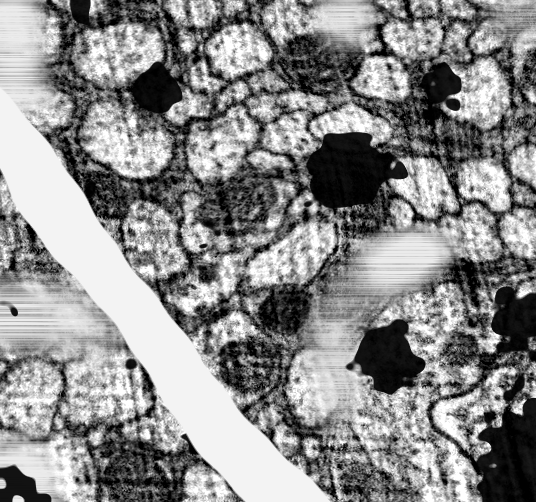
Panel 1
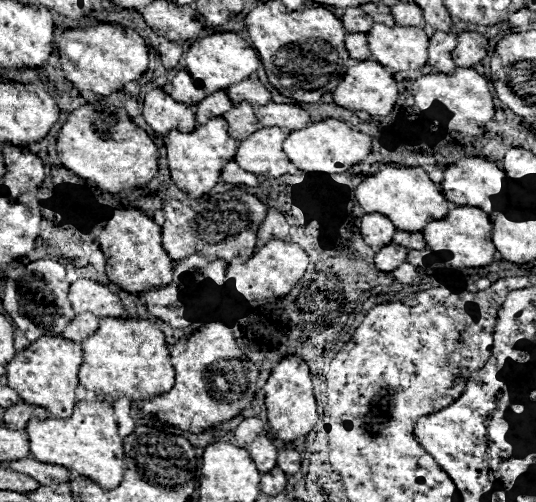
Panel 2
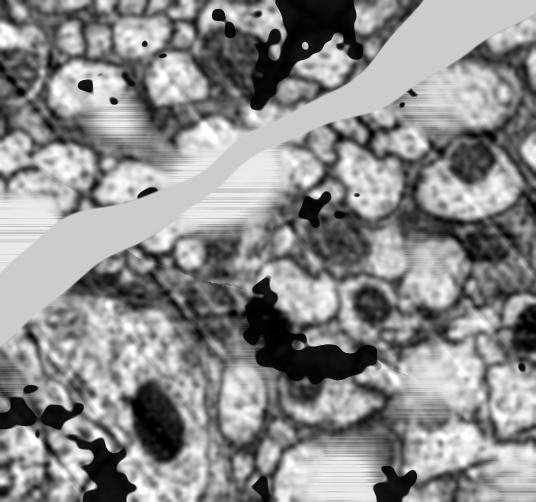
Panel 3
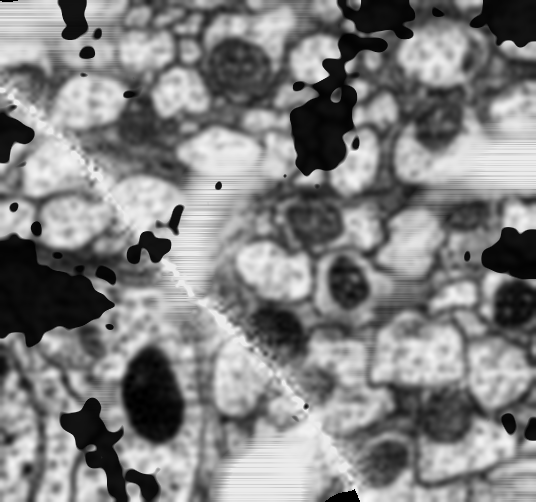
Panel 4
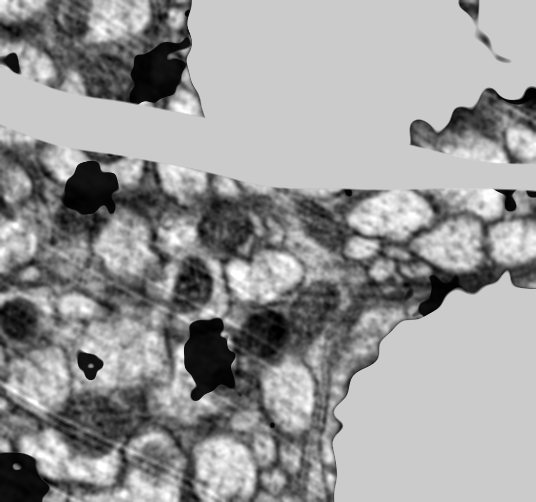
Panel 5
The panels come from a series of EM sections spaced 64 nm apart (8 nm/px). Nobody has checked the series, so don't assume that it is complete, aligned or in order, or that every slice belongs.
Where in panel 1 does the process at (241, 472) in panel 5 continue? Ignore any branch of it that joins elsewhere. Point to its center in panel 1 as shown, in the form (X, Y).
(208, 501)

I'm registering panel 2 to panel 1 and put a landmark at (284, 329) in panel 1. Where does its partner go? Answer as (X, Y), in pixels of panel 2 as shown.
(265, 345)

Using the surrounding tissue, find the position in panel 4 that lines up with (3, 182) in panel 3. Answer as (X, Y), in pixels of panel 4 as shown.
(33, 210)

